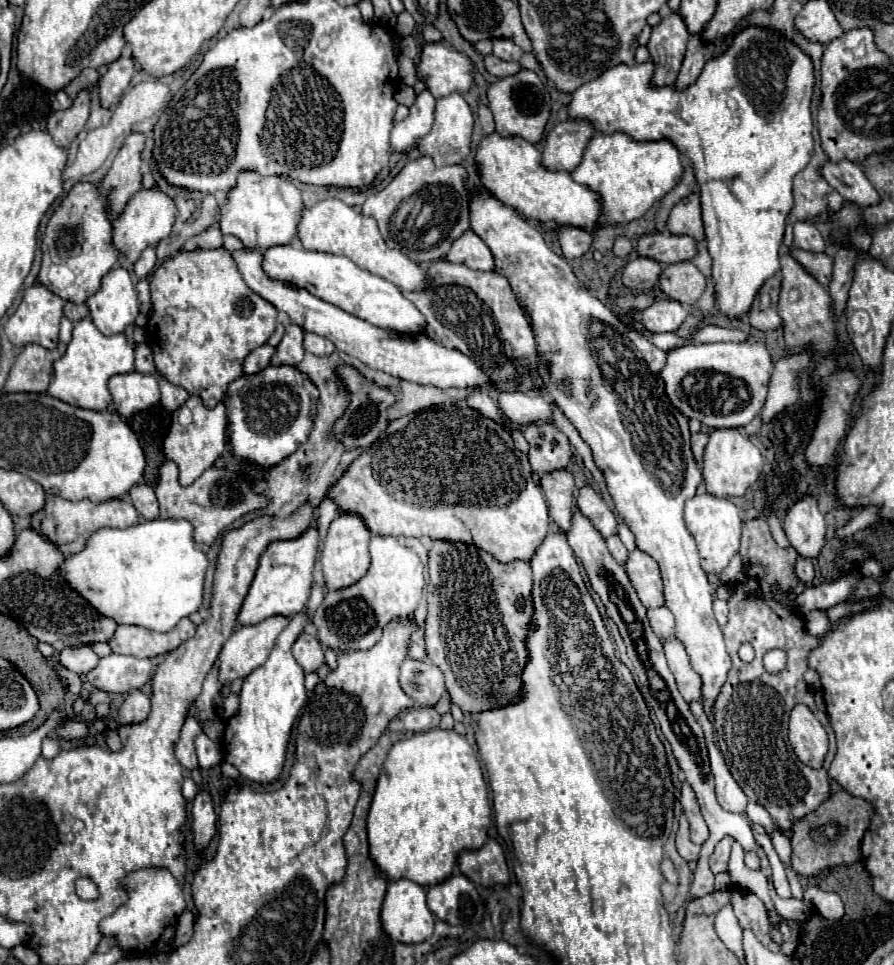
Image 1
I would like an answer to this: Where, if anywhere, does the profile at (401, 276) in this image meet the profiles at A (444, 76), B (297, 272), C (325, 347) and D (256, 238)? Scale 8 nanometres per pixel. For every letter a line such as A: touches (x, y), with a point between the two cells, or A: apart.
A: apart
B: touches (354, 263)
C: apart
D: touches (299, 222)

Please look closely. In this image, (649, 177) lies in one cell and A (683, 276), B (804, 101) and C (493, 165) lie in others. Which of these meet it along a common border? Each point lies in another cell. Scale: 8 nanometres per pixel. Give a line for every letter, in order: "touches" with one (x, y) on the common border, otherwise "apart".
A: apart
B: touches (642, 140)
C: touches (594, 191)

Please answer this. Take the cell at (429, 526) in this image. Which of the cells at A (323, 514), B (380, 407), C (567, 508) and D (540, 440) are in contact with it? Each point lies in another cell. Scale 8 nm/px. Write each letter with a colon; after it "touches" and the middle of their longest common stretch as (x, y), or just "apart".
A: touches (334, 501)
B: touches (372, 442)
C: touches (547, 504)
D: touches (529, 463)

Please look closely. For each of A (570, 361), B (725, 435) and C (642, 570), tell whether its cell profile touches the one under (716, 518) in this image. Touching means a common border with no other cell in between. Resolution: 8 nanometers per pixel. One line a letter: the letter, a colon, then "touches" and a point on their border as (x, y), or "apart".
A: touches (693, 537)
B: touches (716, 496)
C: apart

